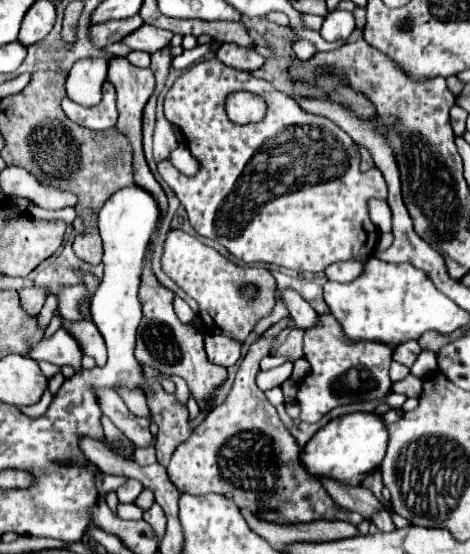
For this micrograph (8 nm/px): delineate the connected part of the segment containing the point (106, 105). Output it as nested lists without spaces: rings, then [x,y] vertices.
[[[105,81],[103,83],[103,99],[95,107],[83,107],[73,103],[69,97],[63,99],[63,111],[65,115],[89,129],[109,129],[117,123],[117,105],[115,105],[115,87]]]

